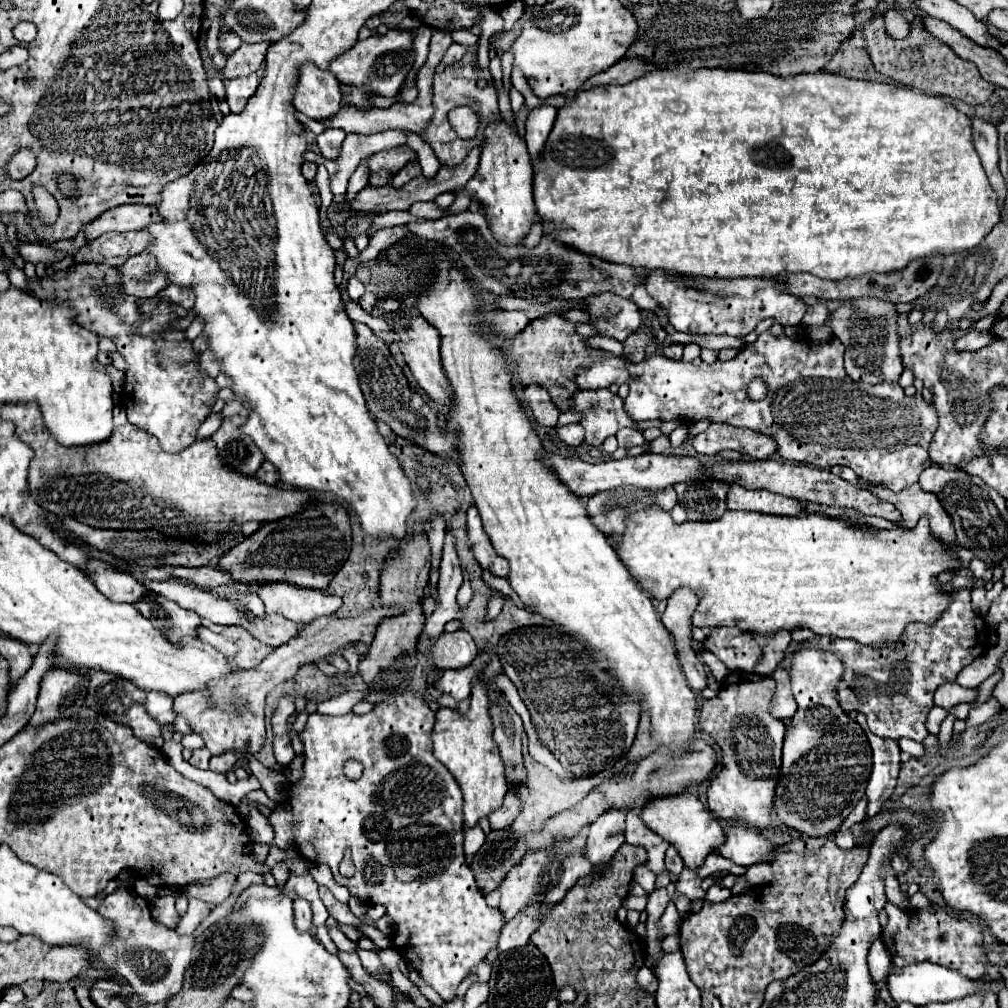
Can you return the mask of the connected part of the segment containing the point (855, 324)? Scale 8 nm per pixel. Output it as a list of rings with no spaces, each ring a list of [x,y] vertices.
[[[859,297],[843,301],[827,319],[833,335],[845,345],[845,371],[853,381],[861,383],[881,383],[881,381],[897,381],[903,363],[899,349],[899,333],[897,333],[897,309],[895,303],[875,299],[875,297]]]

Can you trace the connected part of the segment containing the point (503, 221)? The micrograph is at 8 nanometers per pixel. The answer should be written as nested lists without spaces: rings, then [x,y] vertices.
[[[503,119],[487,123],[479,169],[465,185],[465,191],[481,201],[481,211],[487,215],[489,229],[499,239],[499,243],[519,245],[519,241],[527,235],[531,223],[537,219],[537,211],[533,203],[531,157],[525,139],[519,137],[513,125],[507,125]]]

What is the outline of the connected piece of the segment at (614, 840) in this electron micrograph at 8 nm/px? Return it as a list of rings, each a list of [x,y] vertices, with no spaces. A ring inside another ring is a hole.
[[[609,809],[595,823],[591,823],[591,835],[587,839],[587,857],[591,863],[611,859],[625,843],[625,811]]]

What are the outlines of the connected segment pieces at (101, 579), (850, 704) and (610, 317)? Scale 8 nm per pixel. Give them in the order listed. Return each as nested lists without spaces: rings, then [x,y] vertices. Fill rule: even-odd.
[[[91,561],[87,575],[95,583],[95,587],[111,601],[139,603],[143,595],[147,595],[147,587],[143,583],[135,581],[129,573],[109,567],[103,561]]]
[[[961,589],[961,593],[953,593],[947,611],[935,625],[907,625],[905,637],[897,645],[865,647],[855,643],[853,639],[835,637],[815,637],[813,641],[805,643],[809,647],[835,651],[841,657],[845,665],[845,675],[839,685],[837,699],[843,711],[863,713],[871,731],[879,737],[889,737],[895,741],[901,737],[909,737],[913,741],[923,741],[929,733],[925,729],[925,719],[933,707],[935,689],[943,683],[955,681],[957,673],[989,647],[989,627],[985,637],[985,623],[981,623],[971,609],[971,589]],[[981,629],[983,647],[979,647]]]
[[[601,293],[597,299],[587,297],[587,313],[601,335],[609,335],[617,341],[625,341],[641,325],[639,309],[629,299],[619,299],[615,293]]]

